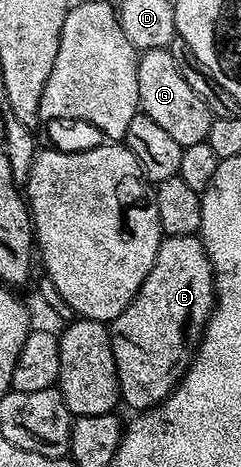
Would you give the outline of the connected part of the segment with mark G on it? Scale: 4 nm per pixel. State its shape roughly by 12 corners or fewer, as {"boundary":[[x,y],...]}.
{"boundary":[[171,48],[137,63],[139,112],[179,147],[208,140],[210,107]]}

